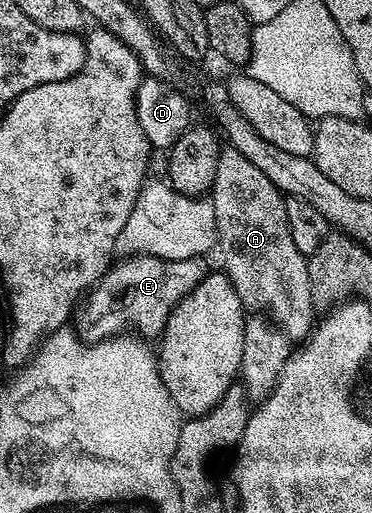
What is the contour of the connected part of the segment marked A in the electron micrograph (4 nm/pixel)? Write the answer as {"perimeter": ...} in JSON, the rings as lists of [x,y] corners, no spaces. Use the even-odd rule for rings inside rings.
{"perimeter":[[[231,147],[221,148],[218,155],[218,171],[216,172],[216,181],[210,190],[210,200],[214,207],[214,215],[216,216],[216,239],[218,242],[218,250],[220,249],[220,257],[224,260],[222,271],[230,279],[230,283],[234,283],[234,291],[238,291],[238,299],[242,299],[245,310],[259,311],[261,314],[267,315],[275,324],[283,329],[284,334],[289,339],[303,339],[312,332],[314,328],[314,306],[311,301],[310,278],[307,274],[308,257],[302,251],[298,251],[298,247],[294,247],[294,239],[290,236],[290,227],[286,223],[286,198],[280,192],[278,187],[274,187],[274,183],[270,183],[270,179],[266,179],[266,175],[262,175],[262,171],[258,171],[258,167],[254,167],[254,163],[250,163],[250,159],[246,159],[246,155],[242,155],[242,151]]]}

